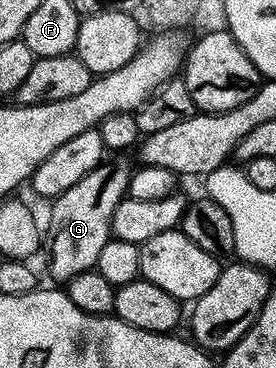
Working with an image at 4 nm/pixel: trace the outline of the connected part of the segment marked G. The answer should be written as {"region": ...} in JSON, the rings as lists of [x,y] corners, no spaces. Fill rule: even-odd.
{"region":[[[120,155],[115,159],[117,161],[101,162],[94,170],[91,170],[86,177],[82,177],[81,181],[75,182],[70,189],[52,200],[52,207],[48,215],[48,231],[46,227],[46,235],[50,237],[50,273],[61,283],[66,283],[74,278],[78,273],[91,271],[95,268],[98,261],[98,254],[102,251],[104,245],[111,239],[112,217],[114,209],[127,196],[128,185],[130,184],[130,176],[134,171],[133,165],[124,158],[127,156]]]}

